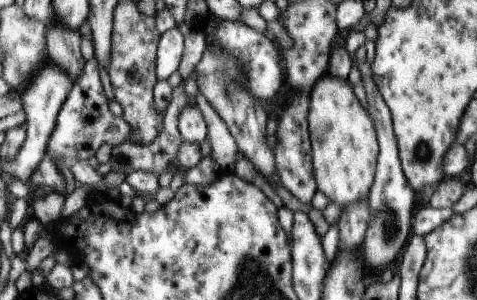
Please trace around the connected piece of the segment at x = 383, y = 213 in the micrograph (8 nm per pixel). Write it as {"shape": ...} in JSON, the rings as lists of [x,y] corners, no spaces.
{"shape":[[[364,45],[358,46],[354,56],[355,65],[357,65],[357,69],[359,70],[360,79],[366,95],[366,112],[372,119],[374,132],[376,133],[376,142],[378,143],[374,178],[366,197],[370,218],[367,222],[367,229],[364,231],[364,239],[360,247],[361,257],[363,257],[363,263],[367,266],[385,267],[385,265],[389,265],[395,259],[395,254],[404,248],[403,243],[411,235],[411,223],[413,221],[411,209],[413,209],[413,201],[415,201],[415,192],[403,175],[398,158],[395,136],[392,132],[390,113],[375,82],[372,80],[370,65],[365,61]]]}

